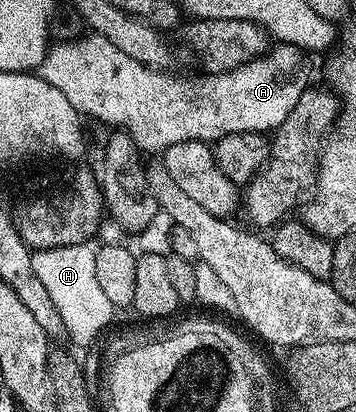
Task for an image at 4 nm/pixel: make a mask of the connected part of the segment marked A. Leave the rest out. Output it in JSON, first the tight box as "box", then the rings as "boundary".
{"box":[37,32,312,152],"boundary":[[[94,32],[84,33],[82,38],[75,38],[71,42],[56,41],[54,45],[48,49],[43,63],[37,67],[39,77],[44,78],[49,84],[53,84],[53,88],[57,88],[57,92],[65,95],[65,100],[69,100],[69,104],[73,104],[73,108],[79,111],[80,115],[86,116],[88,119],[96,118],[99,122],[104,122],[107,126],[115,126],[122,133],[127,134],[135,143],[139,145],[140,151],[156,150],[162,152],[169,149],[173,144],[181,144],[185,140],[193,140],[194,142],[214,143],[215,139],[232,134],[233,132],[274,132],[278,127],[285,123],[289,112],[297,105],[297,100],[301,99],[301,94],[312,85],[311,80],[311,58],[312,55],[308,51],[297,48],[296,46],[285,46],[275,44],[268,49],[267,53],[261,58],[255,58],[249,64],[239,66],[235,70],[228,70],[226,74],[207,74],[203,78],[170,78],[167,72],[159,68],[143,66],[137,60],[133,60],[133,56],[125,56],[125,52],[121,52],[121,48],[117,48],[117,44],[113,44],[109,40],[105,40],[105,36]]]}

